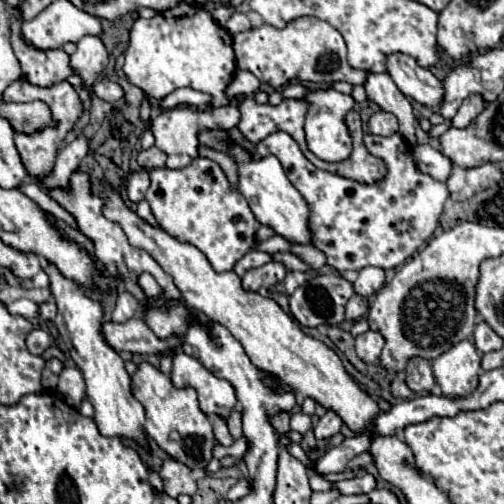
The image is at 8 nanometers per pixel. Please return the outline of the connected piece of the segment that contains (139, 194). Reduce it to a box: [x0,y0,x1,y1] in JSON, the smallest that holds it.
[127,169,149,203]

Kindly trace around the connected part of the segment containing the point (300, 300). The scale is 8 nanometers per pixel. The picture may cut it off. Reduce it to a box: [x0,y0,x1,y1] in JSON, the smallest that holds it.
[289,273,353,327]

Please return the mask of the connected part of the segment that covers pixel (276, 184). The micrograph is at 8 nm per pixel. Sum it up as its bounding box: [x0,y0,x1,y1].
[225,141,311,243]

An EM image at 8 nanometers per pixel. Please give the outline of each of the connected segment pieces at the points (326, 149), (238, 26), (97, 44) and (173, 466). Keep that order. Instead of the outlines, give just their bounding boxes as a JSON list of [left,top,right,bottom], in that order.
[[303,89,355,161],[225,13,251,35],[71,37,109,87],[159,459,197,497]]

